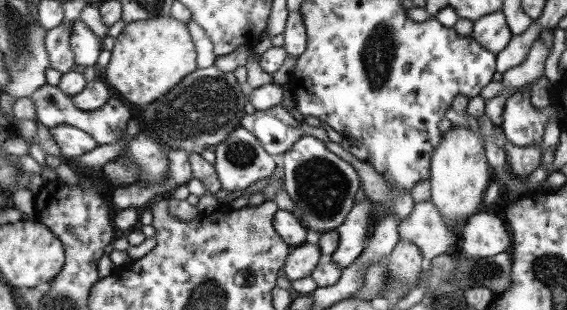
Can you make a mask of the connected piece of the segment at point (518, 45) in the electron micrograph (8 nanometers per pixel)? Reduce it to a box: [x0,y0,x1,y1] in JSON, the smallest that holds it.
[495,20,540,74]

